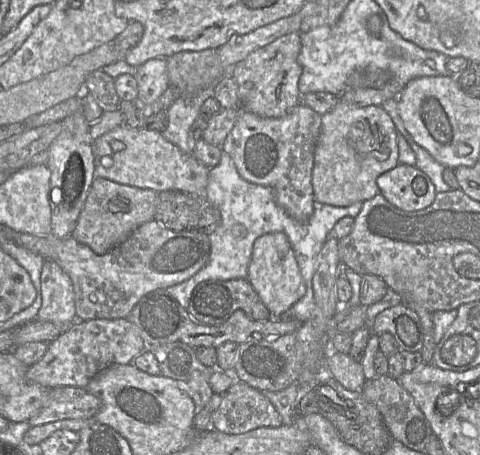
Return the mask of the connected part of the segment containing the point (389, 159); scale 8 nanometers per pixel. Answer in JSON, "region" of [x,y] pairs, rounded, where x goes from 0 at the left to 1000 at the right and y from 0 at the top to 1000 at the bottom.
{"region":[[[706,218],[694,240],[669,253],[669,290],[656,323],[654,367],[650,378],[650,409],[656,442],[673,448],[717,455],[727,453],[740,444],[758,444],[760,440],[773,437],[790,426],[792,418],[783,402],[788,387],[804,376],[819,371],[831,360],[829,316],[825,299],[827,284],[823,275],[815,257],[796,240],[794,233],[744,233]]]}

